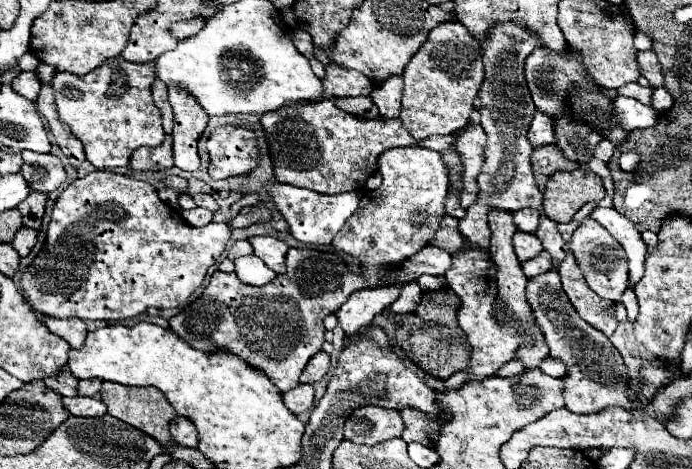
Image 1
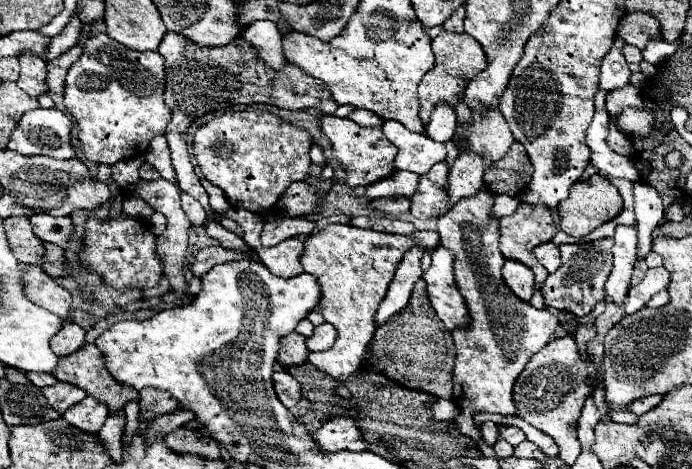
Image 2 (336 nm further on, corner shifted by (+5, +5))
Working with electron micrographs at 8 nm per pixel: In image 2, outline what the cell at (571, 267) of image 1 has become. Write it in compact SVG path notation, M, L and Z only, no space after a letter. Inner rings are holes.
M522 202L512 216L500 218L500 250L506 258L514 258L524 264L530 264L530 268L534 270L534 276L536 276L536 290L542 288L544 280L548 278L548 270L542 264L538 264L538 260L532 256L532 250L534 250L534 246L548 242L554 234L556 234L556 228L554 228L554 220L552 220L552 214L548 208L540 208L540 206Z

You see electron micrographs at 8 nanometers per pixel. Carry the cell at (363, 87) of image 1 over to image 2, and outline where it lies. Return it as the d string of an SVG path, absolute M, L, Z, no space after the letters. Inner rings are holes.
M166 34L160 42L158 52L164 56L166 62L166 90L164 90L164 102L172 110L172 120L166 128L166 140L172 152L172 164L176 170L176 180L180 190L194 196L206 212L210 212L208 194L204 186L200 184L200 178L194 172L194 166L188 156L188 128L190 124L208 114L208 112L220 112L228 106L240 106L240 104L272 104L282 110L306 110L316 108L322 114L334 114L338 104L332 102L332 94L328 92L326 84L306 76L300 68L294 64L286 64L284 72L272 72L272 68L264 68L252 52L244 52L242 48L236 48L236 44L228 44L224 48L212 48L212 52L200 52L200 48L192 48L182 36Z

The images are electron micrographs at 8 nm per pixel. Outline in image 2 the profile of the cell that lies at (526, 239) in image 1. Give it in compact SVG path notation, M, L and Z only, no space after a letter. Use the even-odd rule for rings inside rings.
M508 258L502 268L502 278L506 284L510 284L510 288L516 296L520 296L522 300L532 298L532 294L536 290L534 288L534 272L526 264Z

